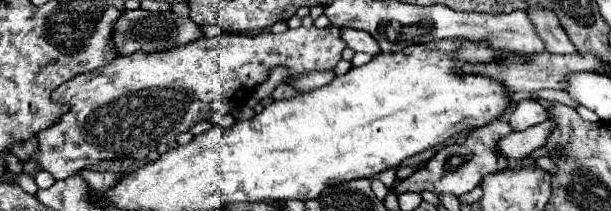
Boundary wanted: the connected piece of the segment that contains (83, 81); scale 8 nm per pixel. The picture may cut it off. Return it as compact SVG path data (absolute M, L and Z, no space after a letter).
M298 27L288 29L284 33L254 33L254 35L236 35L222 33L218 37L202 37L182 47L174 47L162 53L134 53L126 57L116 57L108 65L76 75L74 79L62 83L50 99L58 105L68 105L68 111L46 131L36 135L38 149L30 157L38 161L42 169L54 175L54 179L66 179L74 175L78 169L92 167L104 159L116 157L134 157L146 159L150 151L154 151L160 143L172 145L176 135L188 131L196 121L208 119L214 111L230 113L234 107L242 105L250 91L256 89L262 81L266 81L268 73L276 65L286 65L290 75L306 73L306 71L326 71L334 69L334 65L342 59L342 51L346 43L338 37L338 27Z

